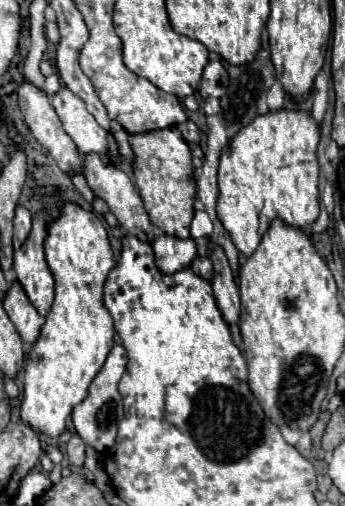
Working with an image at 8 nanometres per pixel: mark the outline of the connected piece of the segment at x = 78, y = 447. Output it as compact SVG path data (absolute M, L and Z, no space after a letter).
M73 434L67 444L67 458L75 466L83 466L83 462L85 462L85 444L77 434Z

